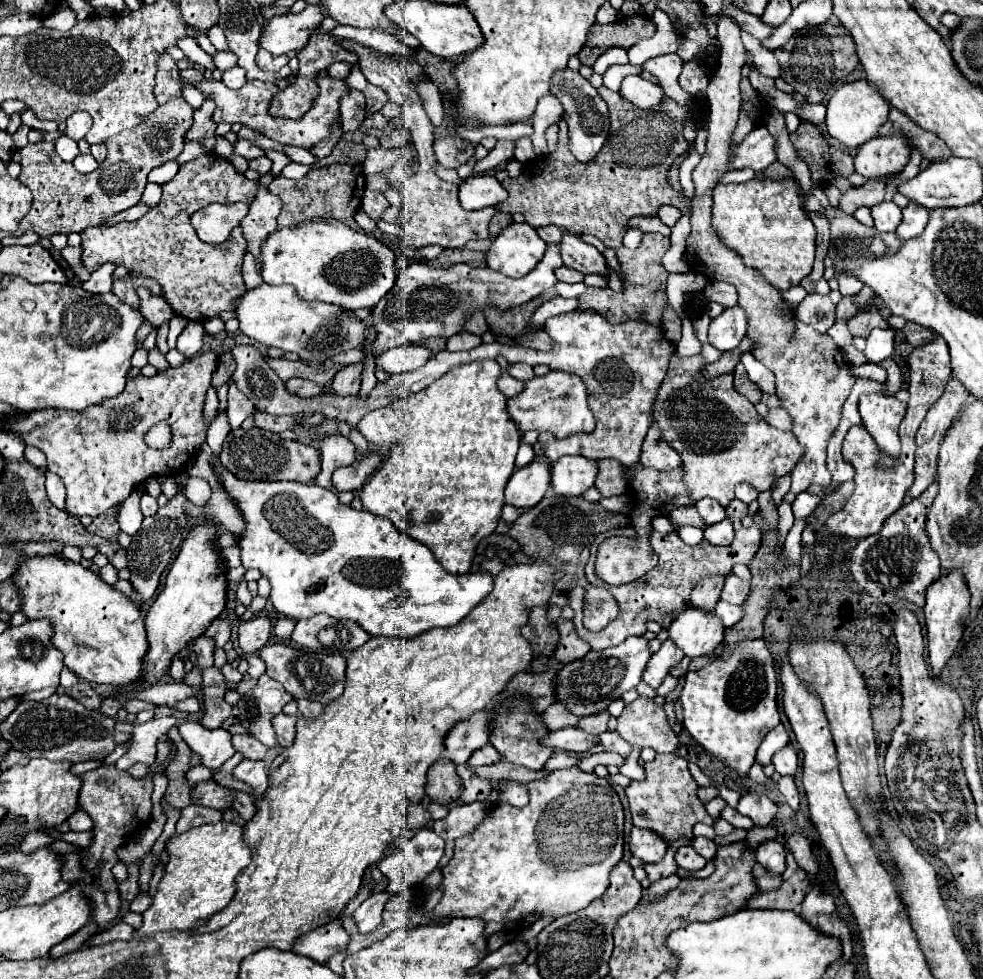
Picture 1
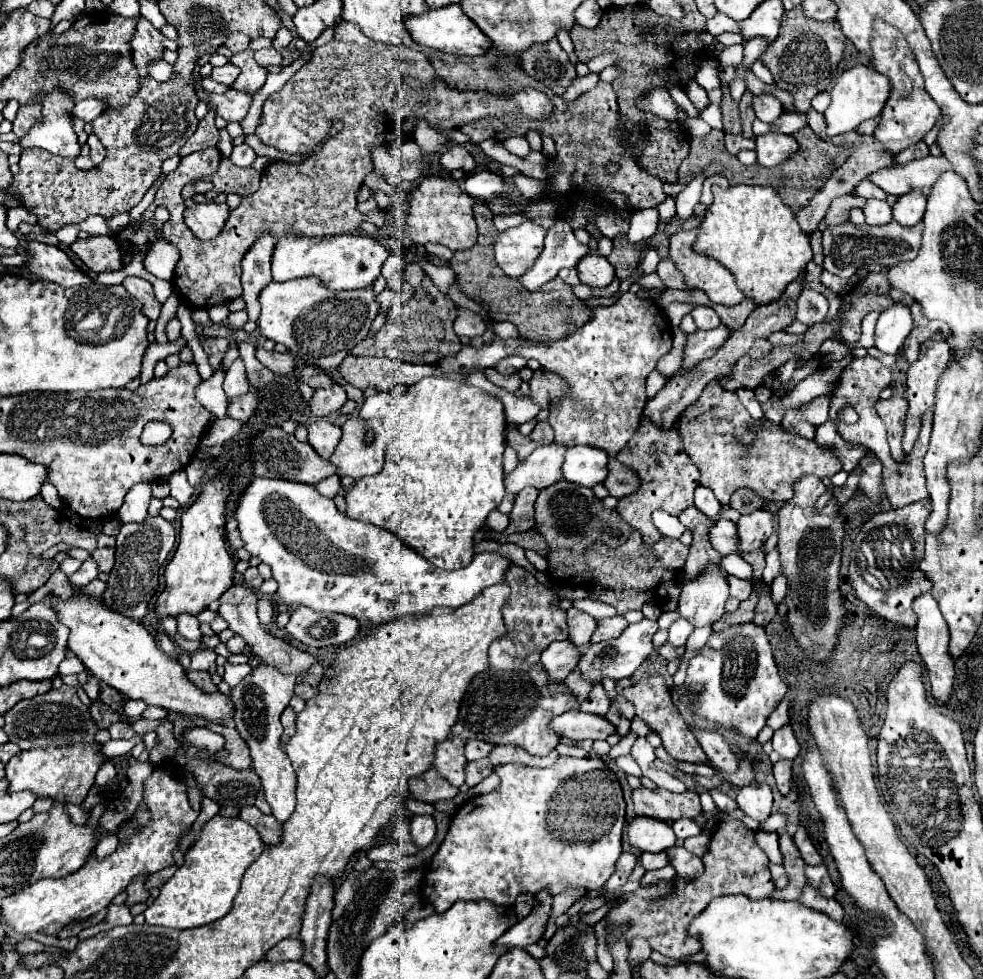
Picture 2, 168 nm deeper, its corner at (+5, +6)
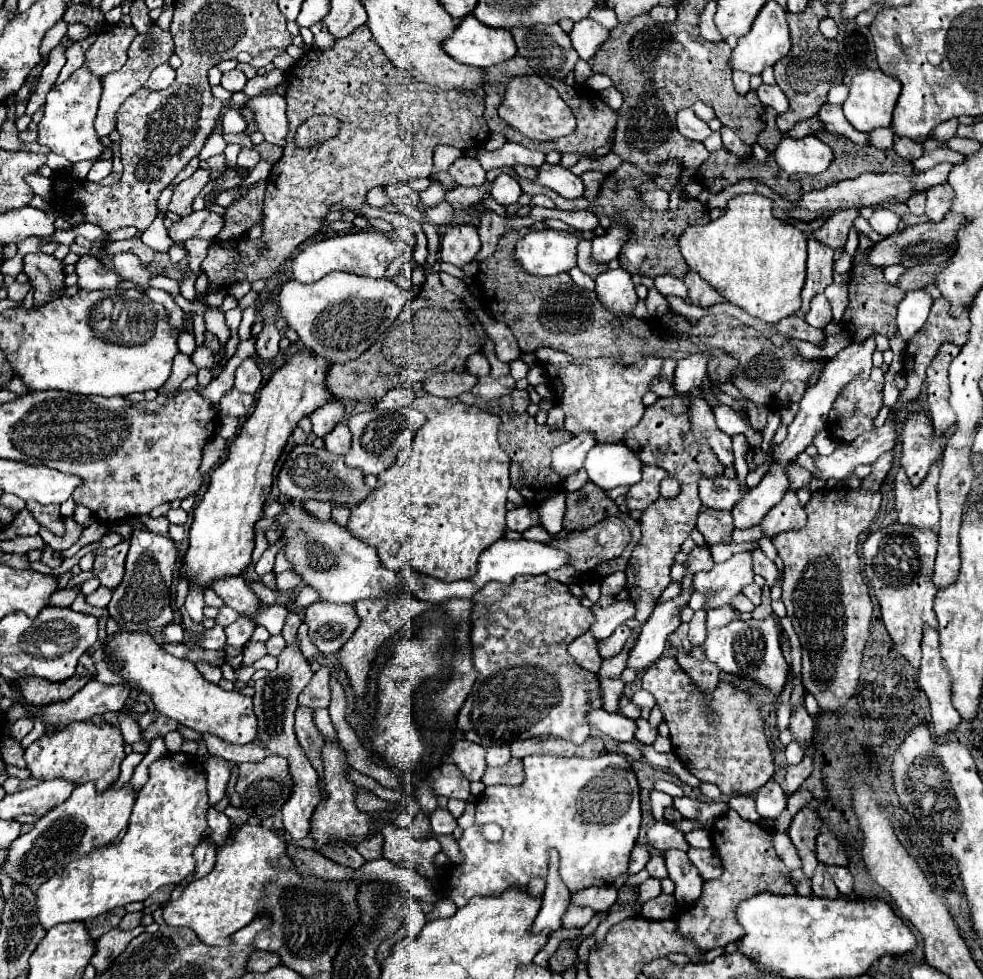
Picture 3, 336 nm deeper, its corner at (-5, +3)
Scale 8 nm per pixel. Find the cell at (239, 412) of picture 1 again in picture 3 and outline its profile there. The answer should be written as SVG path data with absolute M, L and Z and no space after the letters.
M246 358L234 372L234 388L238 388L240 392L256 394L260 382L262 382L262 372L256 366L254 358Z

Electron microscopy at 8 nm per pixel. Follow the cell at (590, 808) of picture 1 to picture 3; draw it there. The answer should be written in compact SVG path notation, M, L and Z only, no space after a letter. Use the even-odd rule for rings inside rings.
M614 752L600 754L596 758L560 758L560 756L526 756L524 758L526 780L520 786L486 786L476 804L476 824L464 830L460 850L464 864L454 866L448 878L446 894L464 906L472 896L498 896L510 886L524 888L530 878L548 874L548 852L556 848L560 854L560 876L570 892L584 890L588 886L610 886L614 878L628 870L628 856L636 844L640 832L640 788L630 762ZM484 824L498 824L504 830L502 840L488 842L482 838L480 828Z

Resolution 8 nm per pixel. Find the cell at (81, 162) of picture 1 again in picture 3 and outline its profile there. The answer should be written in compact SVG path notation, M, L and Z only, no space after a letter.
M112 160L94 162L94 166L92 166L90 172L88 172L88 180L90 180L90 182L100 182L100 180L104 180L110 172L112 172Z

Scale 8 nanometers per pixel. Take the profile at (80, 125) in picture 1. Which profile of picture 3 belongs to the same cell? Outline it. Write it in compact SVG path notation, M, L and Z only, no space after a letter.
M152 24L152 32L146 34L138 34L130 48L128 48L128 62L118 70L108 74L106 78L102 78L102 100L100 100L100 108L98 108L98 118L96 118L96 132L100 136L110 136L110 132L116 128L116 112L122 106L122 102L134 94L150 76L150 72L168 62L168 58L174 54L174 42L170 36L170 30L162 30L158 24Z

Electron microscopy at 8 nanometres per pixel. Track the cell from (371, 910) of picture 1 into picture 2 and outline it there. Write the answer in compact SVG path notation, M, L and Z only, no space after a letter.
M414 815L410 823L410 837L418 851L424 851L436 835L436 823L430 815Z

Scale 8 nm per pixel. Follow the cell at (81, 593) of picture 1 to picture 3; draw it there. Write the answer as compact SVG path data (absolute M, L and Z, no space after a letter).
M120 632L106 640L106 648L124 662L124 668L118 670L118 674L130 682L130 688L152 694L152 702L160 714L174 718L200 734L214 734L228 744L248 744L258 738L258 720L250 696L236 690L222 690L218 684L204 680L192 662L166 654L152 636Z

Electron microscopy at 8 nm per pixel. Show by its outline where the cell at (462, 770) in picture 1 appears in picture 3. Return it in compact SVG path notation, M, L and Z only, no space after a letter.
M512 758L506 766L498 766L498 768L486 768L482 782L486 786L494 786L494 784L522 784L524 780L524 770L522 770L522 760Z

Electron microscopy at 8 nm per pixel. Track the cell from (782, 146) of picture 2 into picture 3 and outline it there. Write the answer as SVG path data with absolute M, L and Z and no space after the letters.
M784 136L774 152L774 158L788 174L820 174L830 166L834 154L832 148L816 136L806 136L802 140Z

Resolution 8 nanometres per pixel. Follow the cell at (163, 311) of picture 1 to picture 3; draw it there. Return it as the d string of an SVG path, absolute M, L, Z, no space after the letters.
M122 252L122 254L116 254L112 258L112 264L116 268L116 272L124 278L130 278L134 284L142 286L142 288L148 288L148 280L150 280L150 274L144 270L140 258L136 254L130 254L130 252Z

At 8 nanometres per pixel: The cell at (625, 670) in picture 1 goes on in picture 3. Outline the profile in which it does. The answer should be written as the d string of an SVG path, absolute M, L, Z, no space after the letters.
M690 588L688 592L682 590L676 598L660 602L654 608L652 618L640 628L638 642L636 642L634 650L630 652L628 668L642 672L644 668L648 668L654 660L658 660L662 656L666 638L670 632L674 632L680 626L680 612L682 612L682 608L688 606L692 592L694 592L694 588Z

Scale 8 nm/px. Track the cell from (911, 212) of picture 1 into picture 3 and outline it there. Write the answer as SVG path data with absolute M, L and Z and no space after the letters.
M940 184L936 188L930 188L926 196L928 196L926 216L932 222L940 222L948 214L948 208L952 206L952 188L948 188L948 184Z

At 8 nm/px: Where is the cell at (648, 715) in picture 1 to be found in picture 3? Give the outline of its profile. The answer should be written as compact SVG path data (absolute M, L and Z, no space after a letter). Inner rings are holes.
M660 658L642 674L642 688L654 694L656 704L670 728L672 752L702 782L716 784L722 794L752 794L774 776L774 756L764 734L764 720L756 700L732 682L720 682L710 698L694 688L676 658ZM706 712L714 712L718 726L712 726Z

